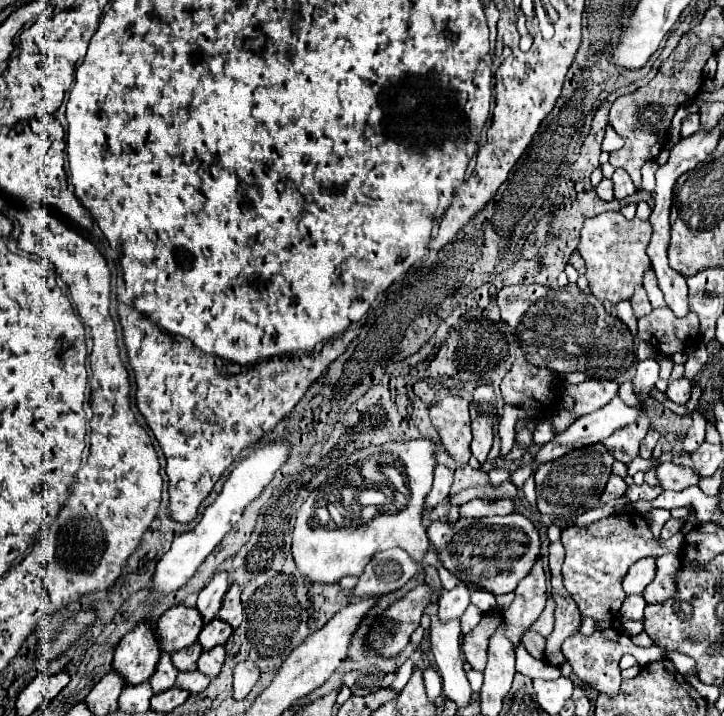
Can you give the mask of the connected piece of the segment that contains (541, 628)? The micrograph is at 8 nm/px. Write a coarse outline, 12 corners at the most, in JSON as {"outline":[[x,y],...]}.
{"outline":[[553,599],[529,629],[549,637],[553,631]]}

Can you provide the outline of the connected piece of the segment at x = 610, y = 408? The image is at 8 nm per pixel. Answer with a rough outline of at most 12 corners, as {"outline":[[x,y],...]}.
{"outline":[[613,397],[533,455],[533,465],[605,441],[633,423],[641,403]]}

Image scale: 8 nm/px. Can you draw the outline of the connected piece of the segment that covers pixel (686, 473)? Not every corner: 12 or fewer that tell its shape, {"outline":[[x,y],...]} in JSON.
{"outline":[[671,461],[657,467],[661,487],[671,491],[699,483],[691,467]]}

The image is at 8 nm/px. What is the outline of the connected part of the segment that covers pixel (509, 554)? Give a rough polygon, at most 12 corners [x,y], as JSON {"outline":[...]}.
{"outline":[[521,513],[433,521],[447,571],[511,593],[539,557]]}

